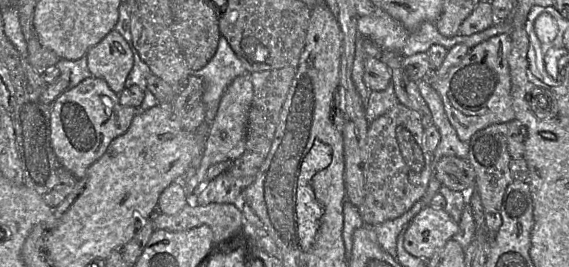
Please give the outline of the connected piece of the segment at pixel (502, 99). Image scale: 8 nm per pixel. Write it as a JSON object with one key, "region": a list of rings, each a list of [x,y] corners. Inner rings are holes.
{"region":[[[499,34],[471,48],[445,78],[423,78],[440,95],[446,115],[462,142],[468,143],[476,132],[490,125],[509,123],[516,119],[508,62],[510,49],[510,34]]]}

